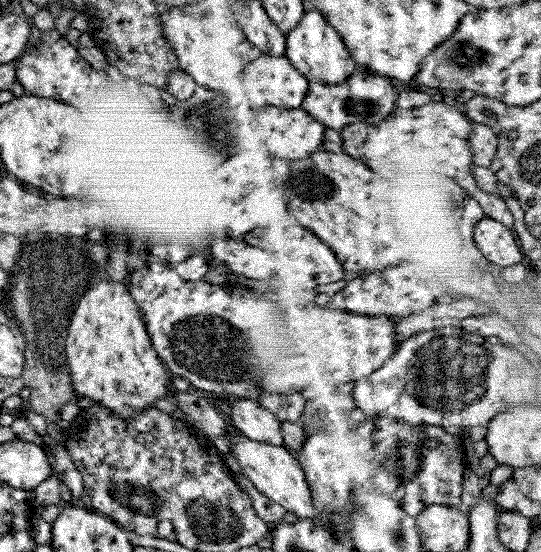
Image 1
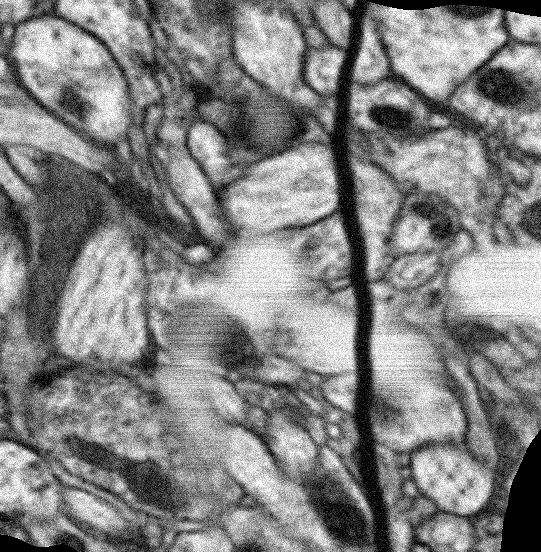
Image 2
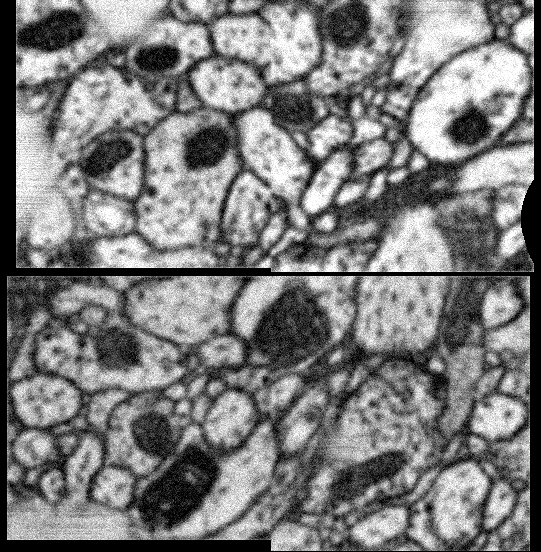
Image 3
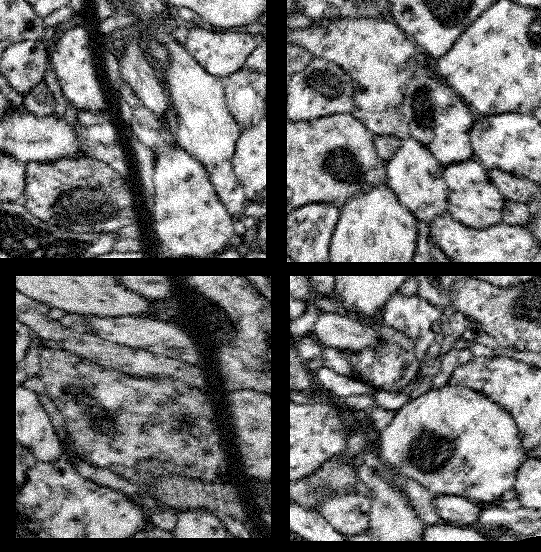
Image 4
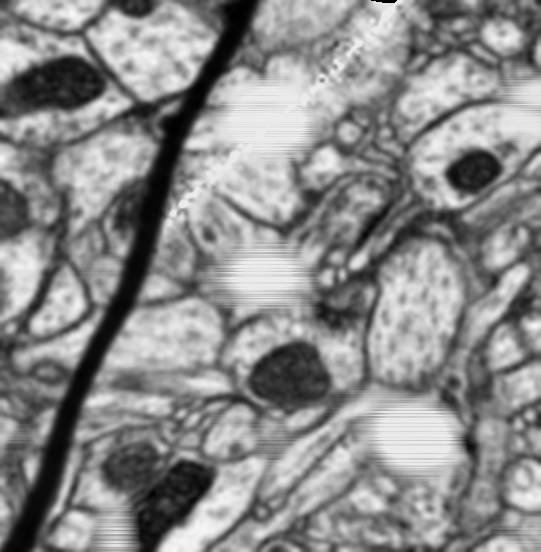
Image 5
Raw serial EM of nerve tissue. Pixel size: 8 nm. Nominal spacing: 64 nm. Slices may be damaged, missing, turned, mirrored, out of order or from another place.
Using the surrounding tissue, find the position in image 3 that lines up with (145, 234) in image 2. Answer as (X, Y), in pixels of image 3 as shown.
(384, 220)

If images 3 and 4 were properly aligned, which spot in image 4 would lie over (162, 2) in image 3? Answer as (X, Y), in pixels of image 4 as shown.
(482, 106)

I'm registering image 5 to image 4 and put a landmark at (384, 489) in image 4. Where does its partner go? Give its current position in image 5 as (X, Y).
(497, 208)

